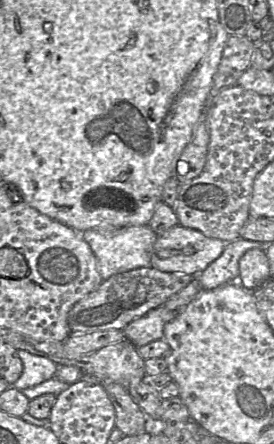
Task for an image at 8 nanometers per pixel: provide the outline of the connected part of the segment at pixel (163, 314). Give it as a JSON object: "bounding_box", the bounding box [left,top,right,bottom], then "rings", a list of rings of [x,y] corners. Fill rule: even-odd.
{"bounding_box":[124,305,178,347],"rings":[[[163,305],[151,309],[124,327],[125,338],[132,342],[135,347],[161,339],[164,336],[165,324],[173,320],[177,313],[178,311],[169,310]]]}

